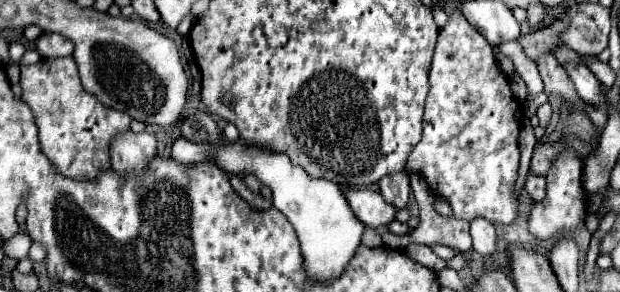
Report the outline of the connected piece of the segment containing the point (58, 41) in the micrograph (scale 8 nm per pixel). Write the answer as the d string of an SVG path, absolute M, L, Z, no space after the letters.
M44 33L40 39L36 39L36 51L40 57L70 57L74 45L70 39L54 33Z

